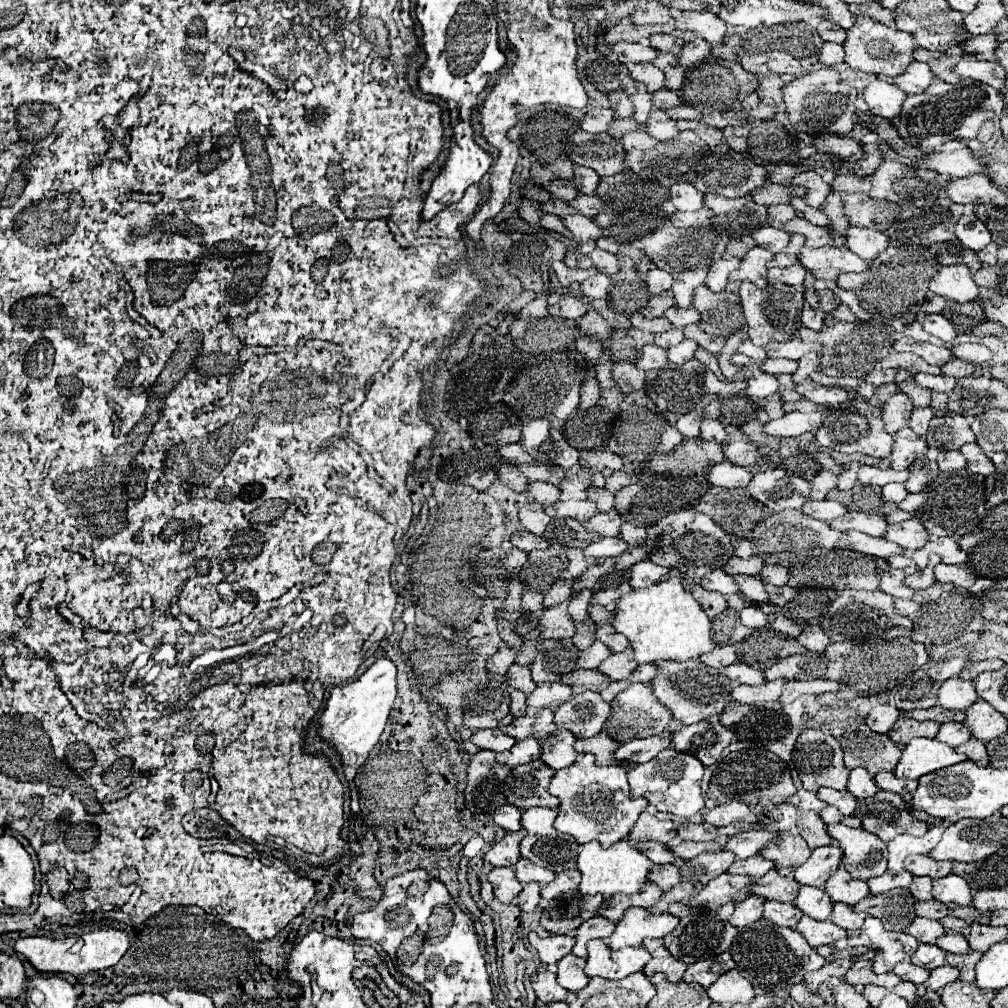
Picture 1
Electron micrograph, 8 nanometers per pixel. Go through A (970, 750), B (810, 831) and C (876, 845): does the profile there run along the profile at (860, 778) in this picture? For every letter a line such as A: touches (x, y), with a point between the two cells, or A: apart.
A: apart
B: apart
C: apart

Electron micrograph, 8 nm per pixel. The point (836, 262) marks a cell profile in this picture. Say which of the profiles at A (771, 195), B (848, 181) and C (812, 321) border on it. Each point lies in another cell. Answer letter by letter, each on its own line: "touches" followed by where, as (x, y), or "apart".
A: apart
B: apart
C: apart

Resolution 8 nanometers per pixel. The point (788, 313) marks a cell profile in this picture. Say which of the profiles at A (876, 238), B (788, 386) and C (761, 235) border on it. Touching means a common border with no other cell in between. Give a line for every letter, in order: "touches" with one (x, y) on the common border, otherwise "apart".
A: apart
B: apart
C: apart

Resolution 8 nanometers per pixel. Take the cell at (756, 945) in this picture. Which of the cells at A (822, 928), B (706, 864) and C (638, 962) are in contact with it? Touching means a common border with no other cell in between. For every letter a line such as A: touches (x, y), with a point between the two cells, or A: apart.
A: touches (805, 938)
B: apart
C: apart

